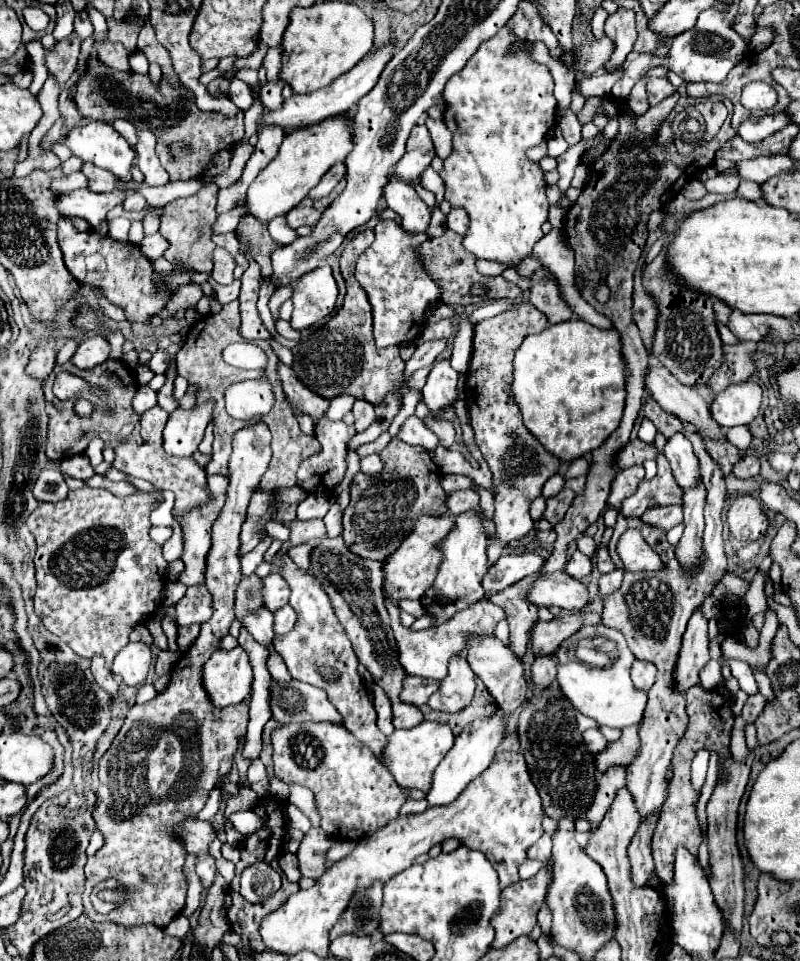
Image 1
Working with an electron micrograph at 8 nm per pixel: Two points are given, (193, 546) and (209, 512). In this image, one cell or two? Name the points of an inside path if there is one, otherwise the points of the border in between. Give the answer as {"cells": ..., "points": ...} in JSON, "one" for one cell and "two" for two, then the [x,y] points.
{"cells":"one","points":[[199,529]]}

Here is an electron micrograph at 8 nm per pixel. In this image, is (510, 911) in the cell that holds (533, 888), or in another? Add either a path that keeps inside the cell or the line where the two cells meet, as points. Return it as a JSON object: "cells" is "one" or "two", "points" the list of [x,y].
{"cells":"one","points":[[523,904]]}

